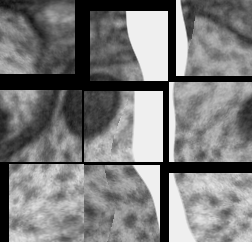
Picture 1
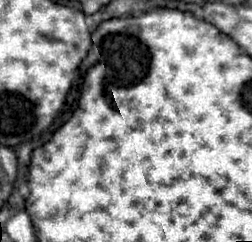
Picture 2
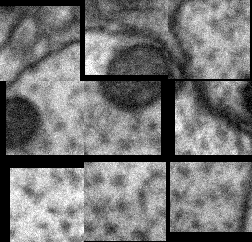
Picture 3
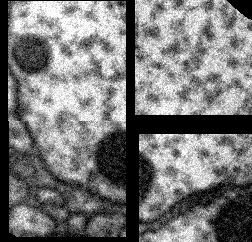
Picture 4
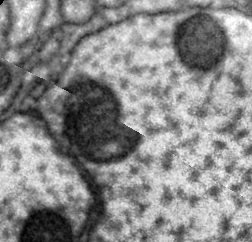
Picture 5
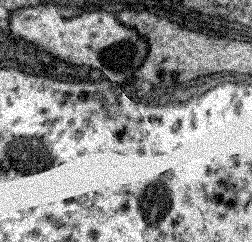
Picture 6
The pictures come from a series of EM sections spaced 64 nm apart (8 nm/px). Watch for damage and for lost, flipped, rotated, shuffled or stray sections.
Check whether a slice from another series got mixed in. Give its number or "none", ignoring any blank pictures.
6

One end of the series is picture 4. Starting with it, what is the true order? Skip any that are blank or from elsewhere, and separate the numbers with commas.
4, 2, 1, 3, 5

